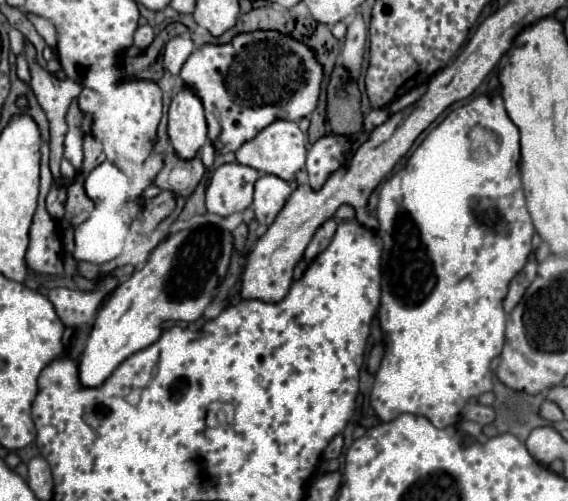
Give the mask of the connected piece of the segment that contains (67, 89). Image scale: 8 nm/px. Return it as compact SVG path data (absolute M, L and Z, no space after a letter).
M24 40L24 58L26 58L28 68L30 68L30 74L32 74L30 86L32 86L34 94L36 94L36 98L38 98L40 106L44 108L48 120L50 120L50 136L52 136L52 138L50 138L50 170L52 170L52 174L54 174L54 182L56 182L56 184L60 184L60 182L70 184L70 180L66 180L66 178L60 176L62 142L64 142L64 136L66 136L66 130L68 130L68 128L66 128L66 120L64 120L64 116L66 116L66 110L68 110L70 102L72 102L74 98L80 96L80 92L82 92L82 84L76 84L76 82L74 82L74 84L66 84L66 80L58 80L58 78L52 76L48 70L44 70L44 68L38 64L38 60L36 60L36 48L34 48L32 42L28 42L28 40Z

